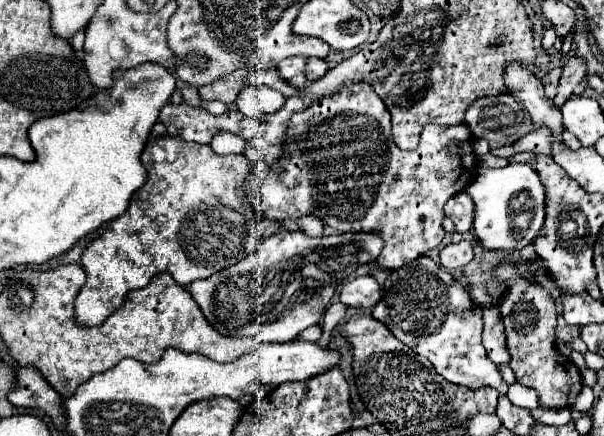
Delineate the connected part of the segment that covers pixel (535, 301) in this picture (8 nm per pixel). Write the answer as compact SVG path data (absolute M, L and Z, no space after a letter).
M503 262L493 268L493 278L505 286L505 294L497 304L507 334L507 350L511 352L509 366L513 368L519 384L531 386L539 392L543 408L569 408L575 404L575 398L583 388L583 380L573 362L555 346L555 300L541 284L519 276L517 270L519 266L511 262Z

